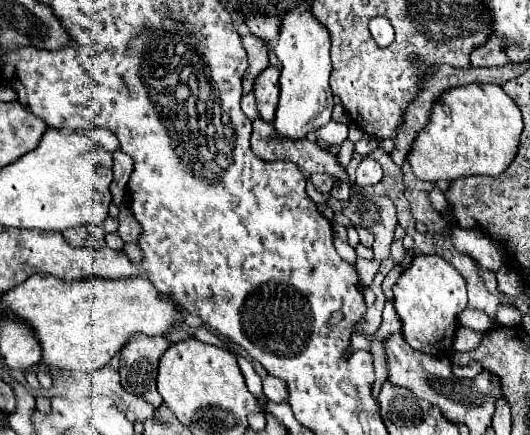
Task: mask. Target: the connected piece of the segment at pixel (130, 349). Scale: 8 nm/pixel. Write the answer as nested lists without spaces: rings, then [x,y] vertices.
[[[136,334],[134,338],[130,338],[130,342],[126,342],[126,346],[120,350],[118,358],[120,358],[120,378],[122,378],[122,388],[134,396],[144,398],[146,402],[150,402],[152,406],[160,406],[162,404],[162,396],[156,390],[156,370],[158,370],[158,362],[160,356],[166,352],[166,348],[170,346],[170,342],[164,336],[144,336],[144,334]]]

